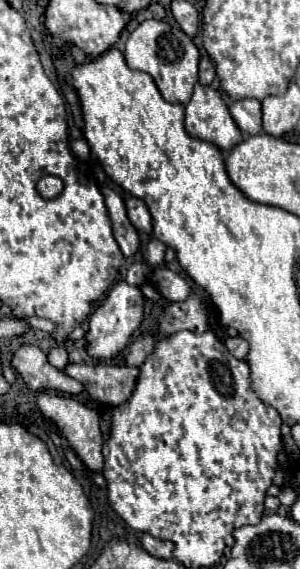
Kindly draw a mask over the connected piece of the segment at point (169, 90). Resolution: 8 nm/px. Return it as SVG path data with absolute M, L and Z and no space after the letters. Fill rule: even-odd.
M155 19L139 23L125 43L125 59L131 69L145 71L155 79L165 101L183 103L183 105L189 103L193 85L197 83L199 49L195 47L193 39L185 35L179 27L167 21L155 21Z

